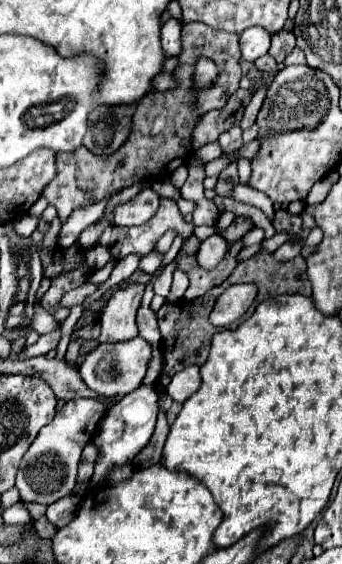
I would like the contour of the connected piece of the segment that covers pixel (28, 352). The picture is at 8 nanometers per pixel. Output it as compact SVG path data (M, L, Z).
M54 329L54 331L46 333L46 335L40 335L40 339L38 339L34 345L28 345L28 347L24 347L24 349L18 353L18 359L22 361L22 359L46 355L46 353L50 353L52 349L56 349L58 339L60 339L60 331L58 331L58 329Z

